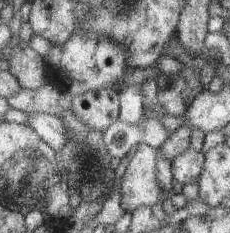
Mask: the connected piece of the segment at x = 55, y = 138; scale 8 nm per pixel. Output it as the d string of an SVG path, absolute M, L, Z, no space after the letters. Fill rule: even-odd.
M28 113L27 125L38 132L39 137L56 153L63 150L68 141L68 129L58 116Z

